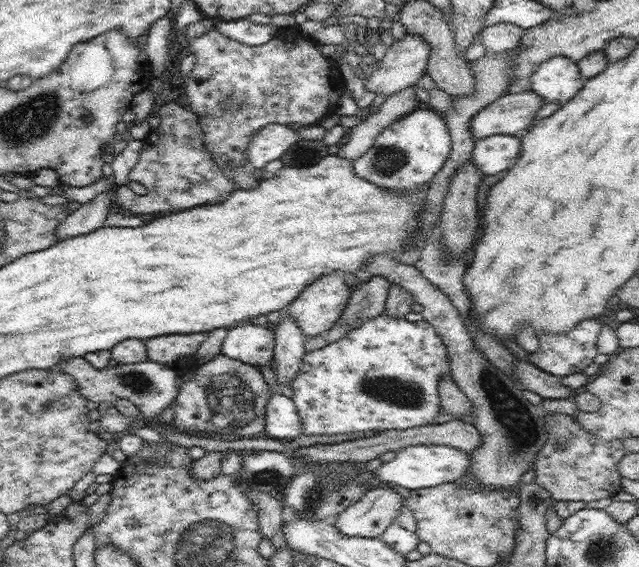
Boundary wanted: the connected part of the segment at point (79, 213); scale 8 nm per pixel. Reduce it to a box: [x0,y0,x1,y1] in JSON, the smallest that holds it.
[57,193,114,240]

